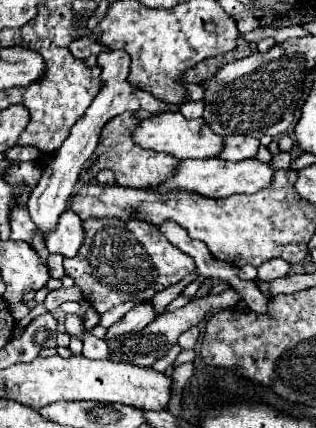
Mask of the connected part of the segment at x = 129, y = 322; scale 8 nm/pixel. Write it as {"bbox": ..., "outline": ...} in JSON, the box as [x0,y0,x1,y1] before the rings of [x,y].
{"bbox":[107,303,157,339],"outline":[[[141,303],[141,305],[135,305],[123,319],[119,319],[115,325],[109,327],[107,331],[107,339],[109,337],[117,337],[121,333],[131,333],[131,331],[137,331],[137,329],[143,329],[147,327],[153,319],[157,319],[157,311],[153,309],[151,303]]]}

